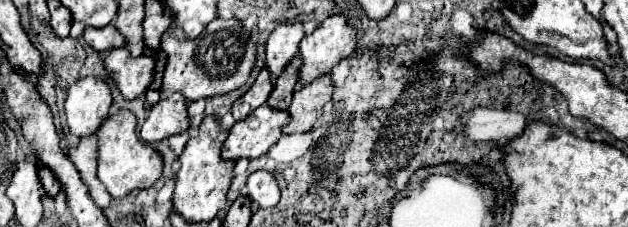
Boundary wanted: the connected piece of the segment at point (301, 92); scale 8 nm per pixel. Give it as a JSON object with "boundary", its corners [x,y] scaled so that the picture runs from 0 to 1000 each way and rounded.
{"boundary":[[[518,326],[505,344],[495,370],[486,370],[467,414],[460,502],[463,537],[454,555],[454,590],[470,590],[470,581],[492,581],[505,520],[514,493],[514,467],[527,441],[530,414],[530,352],[527,326]]]}

